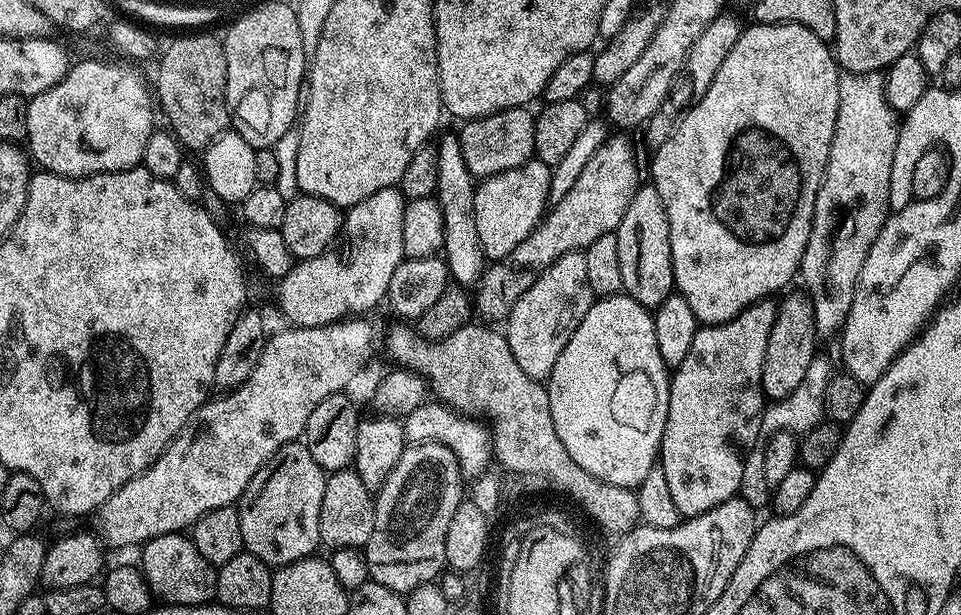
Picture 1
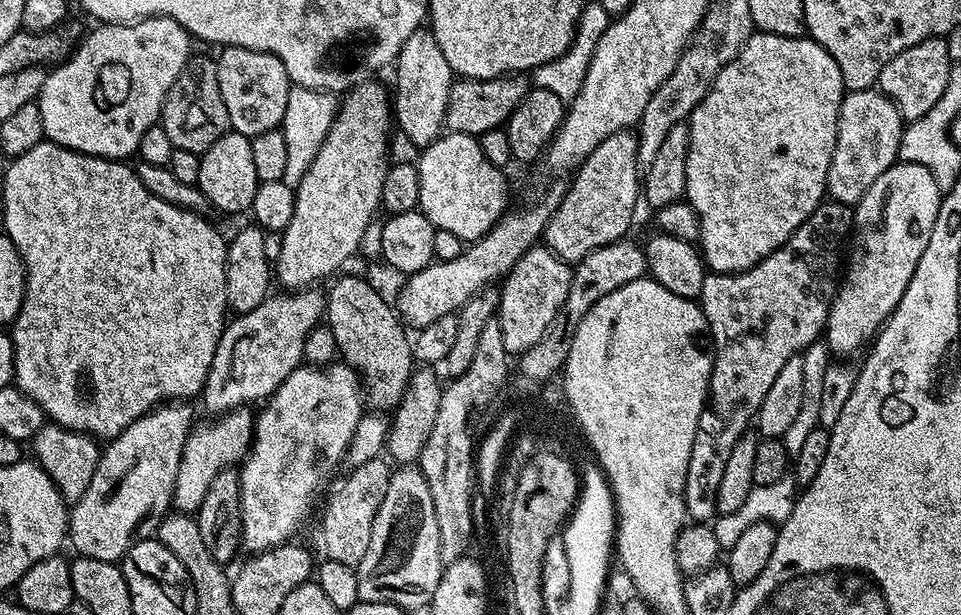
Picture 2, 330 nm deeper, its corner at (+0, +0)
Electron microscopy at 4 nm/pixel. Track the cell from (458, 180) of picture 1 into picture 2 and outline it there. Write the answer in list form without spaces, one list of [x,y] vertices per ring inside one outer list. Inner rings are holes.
[[[422,26],[410,38],[406,46],[396,56],[396,92],[394,88],[394,120],[404,131],[404,136],[416,147],[423,150],[436,141],[445,131],[446,106],[450,98],[454,74],[450,62],[442,55],[438,47],[438,38],[427,27]]]

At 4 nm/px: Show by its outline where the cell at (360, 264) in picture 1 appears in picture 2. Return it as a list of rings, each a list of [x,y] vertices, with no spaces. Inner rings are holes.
[[[288,290],[283,293],[285,296],[269,294],[261,304],[254,306],[254,310],[239,313],[235,317],[236,321],[233,324],[231,321],[225,327],[218,342],[218,350],[214,350],[214,362],[210,366],[210,374],[206,378],[202,393],[202,401],[204,400],[204,408],[208,414],[233,412],[235,408],[255,405],[255,400],[267,401],[283,380],[301,367],[306,334],[326,316],[325,293],[312,291],[316,290]]]

